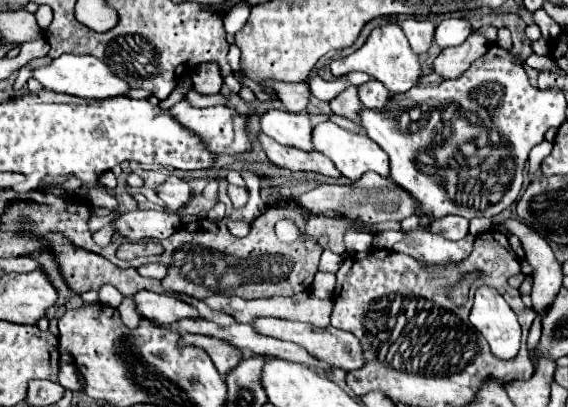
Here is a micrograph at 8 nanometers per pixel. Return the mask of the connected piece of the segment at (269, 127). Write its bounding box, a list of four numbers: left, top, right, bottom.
[261,111,313,151]

